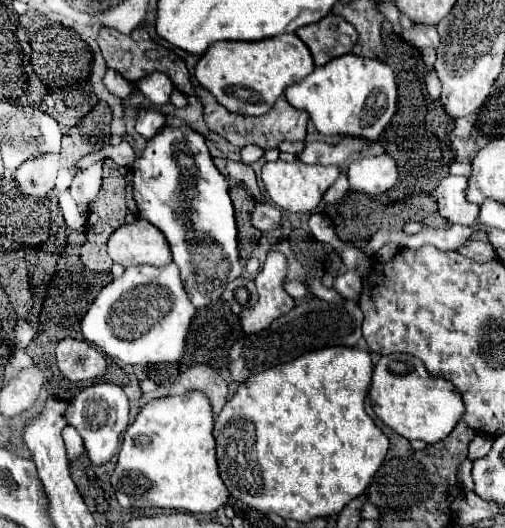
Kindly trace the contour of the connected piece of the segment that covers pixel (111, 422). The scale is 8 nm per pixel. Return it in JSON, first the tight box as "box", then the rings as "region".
{"box":[67,382,129,464],"region":[[[109,382],[91,384],[91,386],[83,388],[83,390],[73,398],[73,402],[69,404],[69,408],[67,408],[67,422],[79,430],[79,434],[81,434],[81,438],[83,438],[83,442],[85,442],[85,448],[87,448],[89,458],[91,458],[95,464],[103,464],[103,462],[107,462],[107,460],[113,456],[115,448],[119,446],[119,436],[121,436],[121,432],[123,432],[123,430],[127,428],[127,424],[129,424],[129,400],[127,400],[127,396],[123,394],[123,390],[121,390],[119,386],[111,386]]]}

